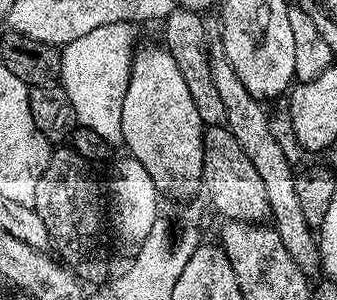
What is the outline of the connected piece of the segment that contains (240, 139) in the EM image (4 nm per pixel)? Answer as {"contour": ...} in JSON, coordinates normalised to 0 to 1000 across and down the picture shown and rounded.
{"contour":[[[647,70],[614,73],[614,180],[626,193],[626,237],[632,240],[632,280],[644,290],[644,310],[656,317],[656,333],[668,333],[671,423],[682,433],[703,480],[739,520],[751,543],[751,560],[774,583],[774,600],[786,613],[786,640],[798,653],[798,687],[804,693],[801,737],[834,787],[834,813],[858,837],[858,853],[893,893],[893,907],[914,920],[950,910],[953,877],[947,867],[947,797],[938,770],[905,733],[905,707],[893,707],[893,677],[881,670],[881,627],[875,623],[878,570],[864,567],[864,540],[852,530],[852,513],[840,503],[834,477],[816,463],[816,447],[804,437],[804,407],[792,397],[792,380],[780,370],[783,343],[748,320],[727,280],[691,240],[691,213],[668,187],[662,157],[662,120],[656,87]]]}

